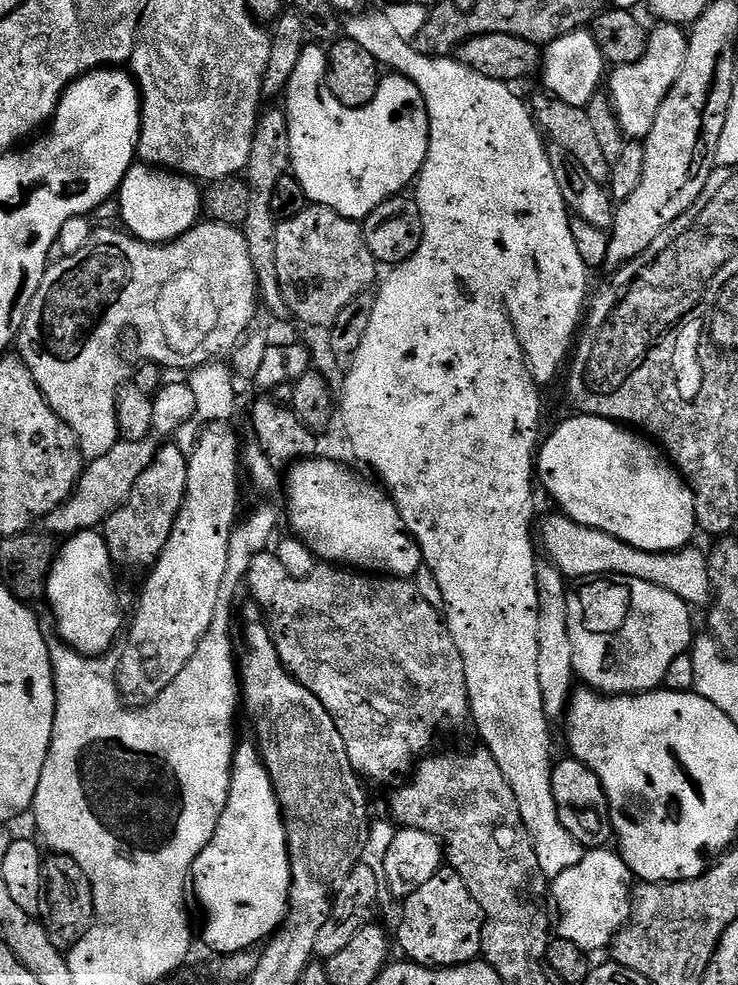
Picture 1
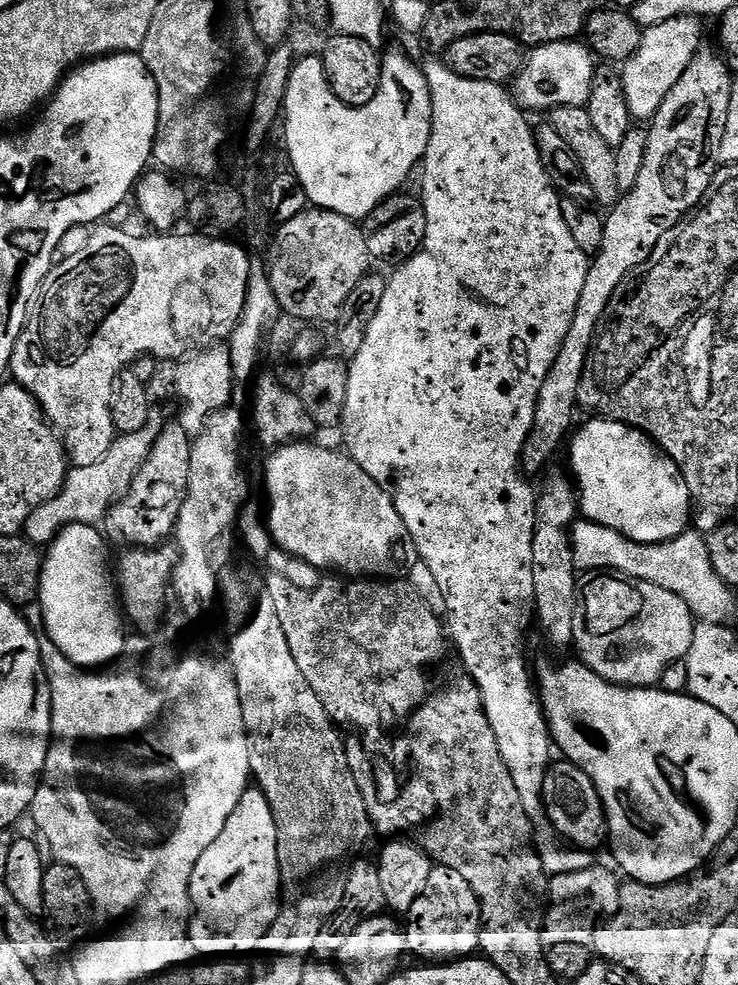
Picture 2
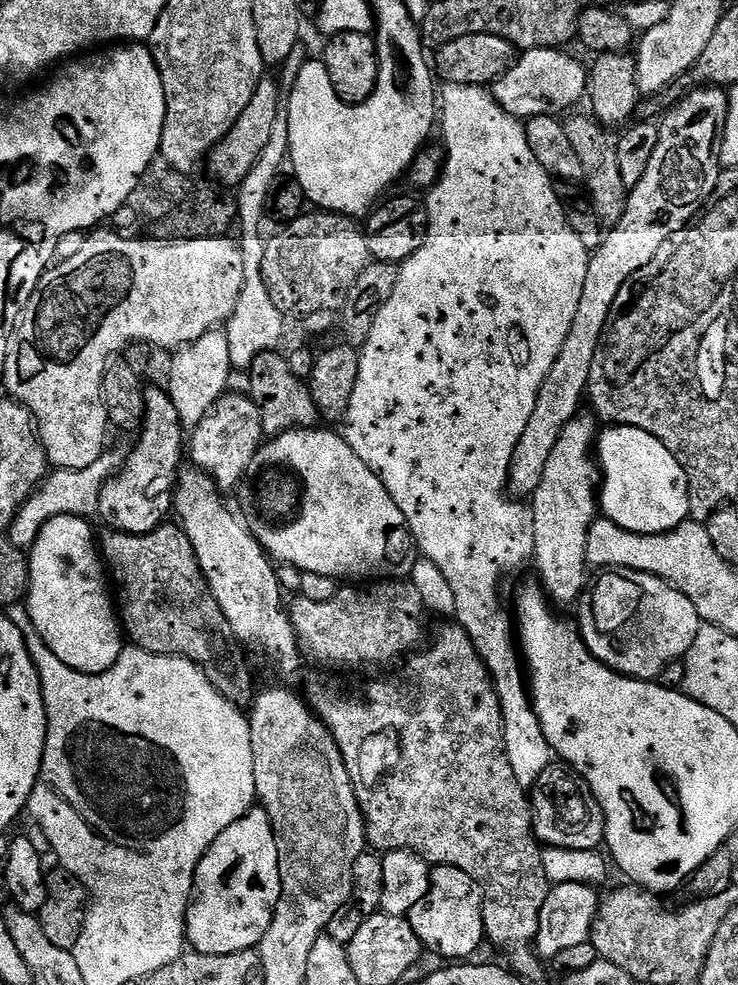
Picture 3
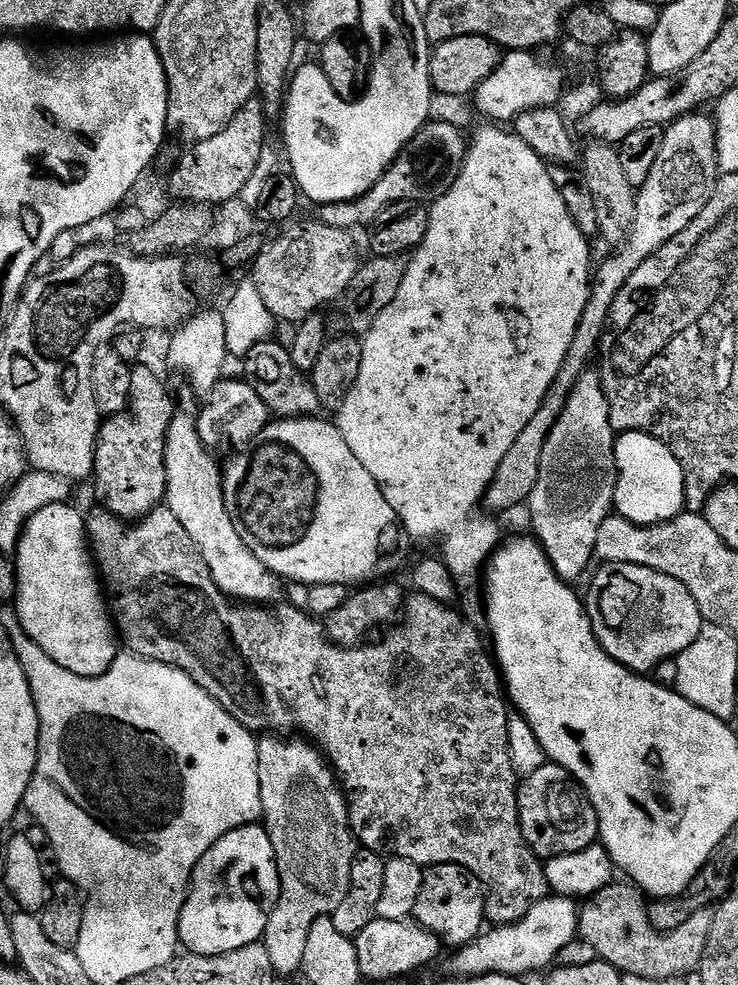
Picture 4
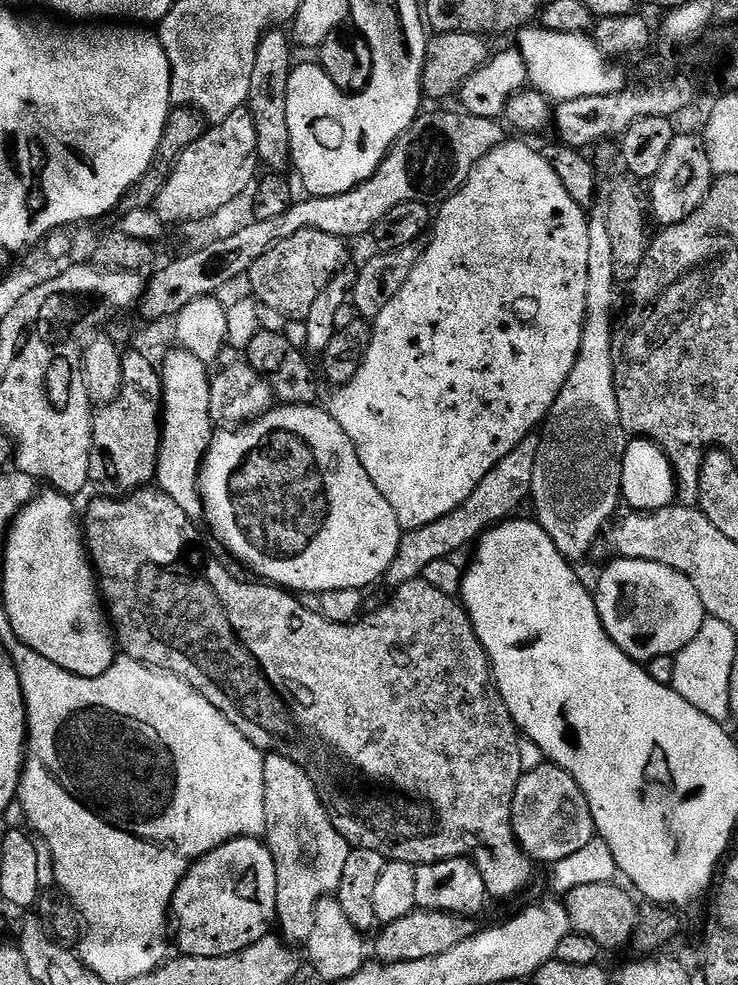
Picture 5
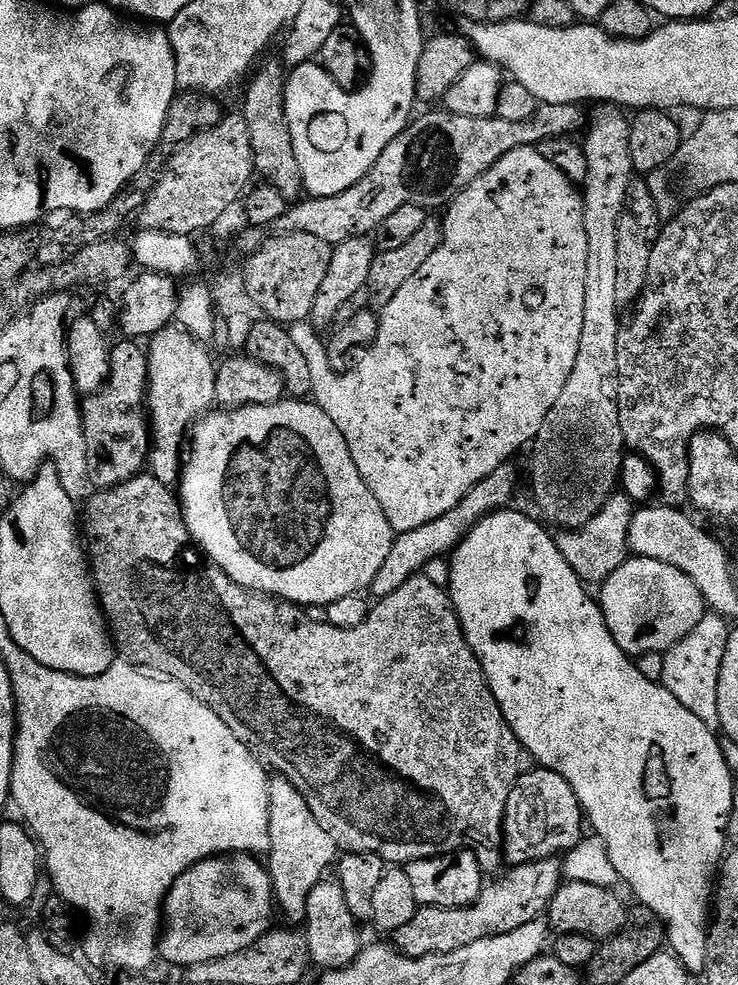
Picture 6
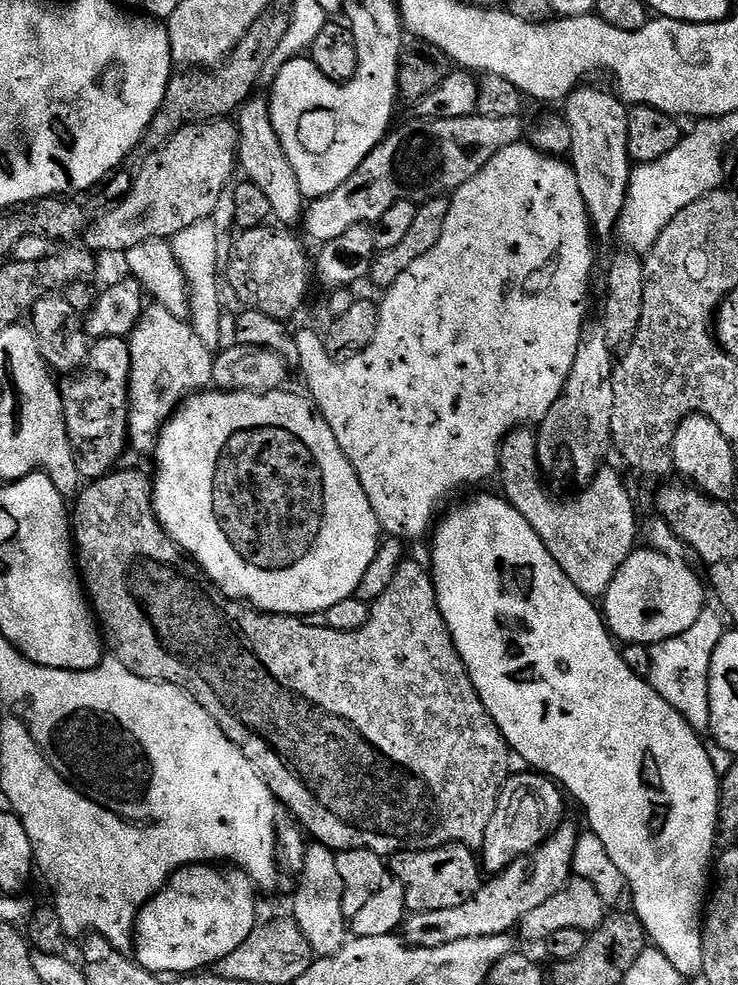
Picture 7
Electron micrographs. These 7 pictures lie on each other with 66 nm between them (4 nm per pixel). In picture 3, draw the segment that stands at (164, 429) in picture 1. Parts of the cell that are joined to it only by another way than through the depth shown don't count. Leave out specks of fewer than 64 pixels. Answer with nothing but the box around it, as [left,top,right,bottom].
[6,448,125,550]

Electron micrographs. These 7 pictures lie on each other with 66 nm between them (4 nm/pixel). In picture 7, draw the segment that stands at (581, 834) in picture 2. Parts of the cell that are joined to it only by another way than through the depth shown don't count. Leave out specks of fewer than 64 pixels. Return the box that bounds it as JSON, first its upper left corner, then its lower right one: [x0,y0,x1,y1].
[482,770,565,874]

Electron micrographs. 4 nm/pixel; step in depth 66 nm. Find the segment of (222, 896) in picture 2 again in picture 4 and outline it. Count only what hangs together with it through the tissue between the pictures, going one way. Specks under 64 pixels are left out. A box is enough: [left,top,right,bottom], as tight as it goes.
[180,822,280,956]

